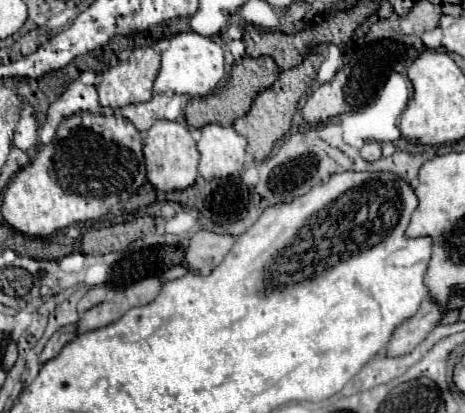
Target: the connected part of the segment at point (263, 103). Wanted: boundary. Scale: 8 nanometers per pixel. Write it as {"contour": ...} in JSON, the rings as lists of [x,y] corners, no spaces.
{"contour":[[[319,45],[305,57],[305,61],[301,65],[297,65],[293,69],[287,69],[287,71],[281,71],[277,81],[267,91],[261,91],[253,99],[253,105],[251,105],[249,113],[239,117],[233,123],[235,131],[247,139],[247,153],[253,155],[257,161],[263,161],[265,157],[269,157],[271,147],[275,145],[275,141],[281,139],[289,131],[291,119],[293,119],[295,109],[297,109],[297,103],[309,91],[309,83],[315,77],[319,65],[325,61],[325,57],[327,57],[327,45]]]}

